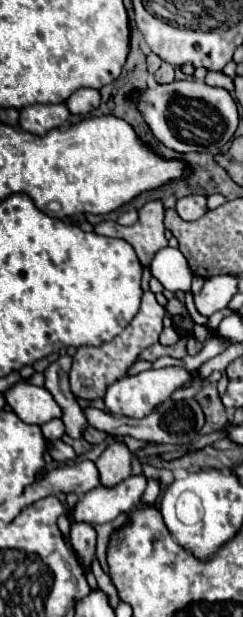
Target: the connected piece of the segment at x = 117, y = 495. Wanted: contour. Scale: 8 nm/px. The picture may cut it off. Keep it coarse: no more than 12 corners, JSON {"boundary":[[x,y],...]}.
{"boundary":[[131,475],[113,487],[99,485],[75,507],[75,523],[109,523],[131,511],[147,487],[145,475]]}

